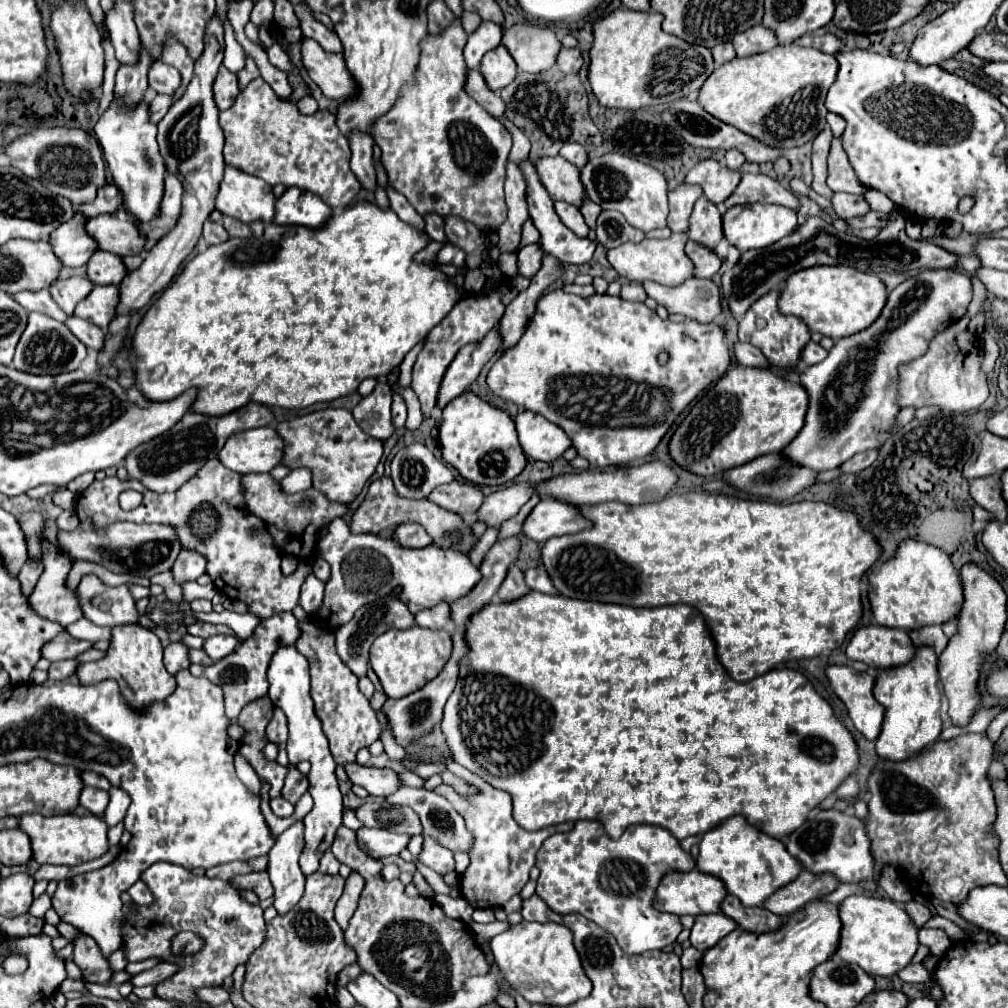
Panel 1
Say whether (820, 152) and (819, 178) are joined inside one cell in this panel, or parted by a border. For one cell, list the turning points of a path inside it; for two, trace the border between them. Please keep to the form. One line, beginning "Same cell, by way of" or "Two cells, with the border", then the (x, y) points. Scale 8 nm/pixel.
Same cell, by way of (819, 165)

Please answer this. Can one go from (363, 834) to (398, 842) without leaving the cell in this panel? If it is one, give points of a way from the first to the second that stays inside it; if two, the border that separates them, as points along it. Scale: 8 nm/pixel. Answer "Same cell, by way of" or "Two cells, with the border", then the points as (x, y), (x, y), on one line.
Same cell, by way of (395, 846)

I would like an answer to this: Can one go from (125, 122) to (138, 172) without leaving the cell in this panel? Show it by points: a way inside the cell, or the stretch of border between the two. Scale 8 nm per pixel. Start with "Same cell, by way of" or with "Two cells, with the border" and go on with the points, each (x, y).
Same cell, by way of (139, 171)

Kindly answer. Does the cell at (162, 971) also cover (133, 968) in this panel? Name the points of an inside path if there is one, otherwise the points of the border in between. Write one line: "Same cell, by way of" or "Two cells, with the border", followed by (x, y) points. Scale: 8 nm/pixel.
Two cells, with the border (133, 975), (137, 975), (137, 973), (141, 973), (141, 971), (147, 971), (147, 969), (153, 969), (155, 965), (159, 965), (159, 963), (163, 962)

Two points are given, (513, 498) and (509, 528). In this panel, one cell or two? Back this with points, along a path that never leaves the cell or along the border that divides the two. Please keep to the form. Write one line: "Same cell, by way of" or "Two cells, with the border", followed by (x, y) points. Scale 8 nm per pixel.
Two cells, with the border (499, 528), (503, 521), (517, 515), (521, 507), (534, 495)

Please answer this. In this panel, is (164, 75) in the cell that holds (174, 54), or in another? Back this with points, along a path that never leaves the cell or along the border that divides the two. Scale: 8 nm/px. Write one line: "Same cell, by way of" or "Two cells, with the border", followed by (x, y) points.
Two cells, with the border (159, 59), (175, 67), (181, 74), (181, 86), (173, 96)

